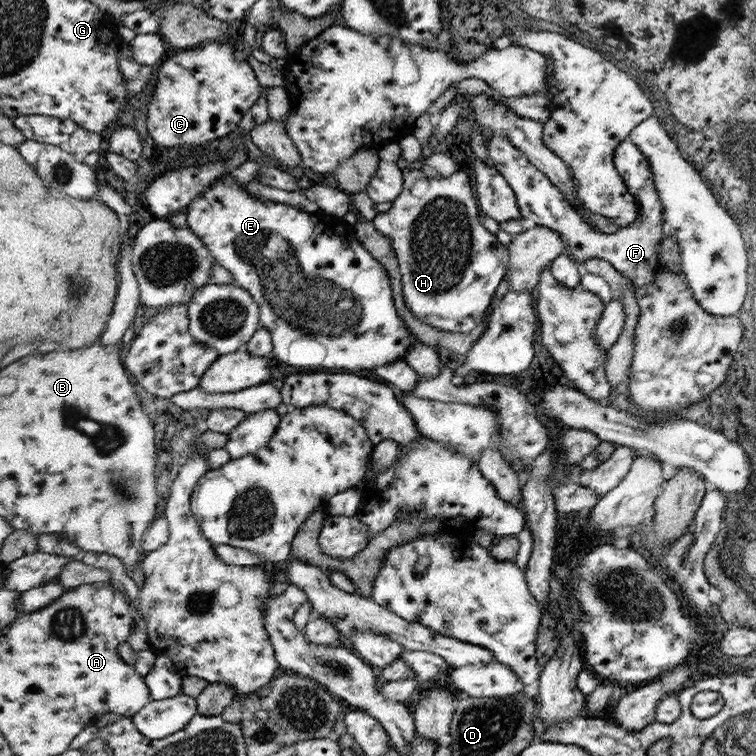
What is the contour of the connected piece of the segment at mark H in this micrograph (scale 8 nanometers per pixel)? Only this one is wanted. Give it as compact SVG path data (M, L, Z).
M404 167L403 189L401 190L401 194L396 197L396 200L391 202L391 207L386 212L377 213L372 221L377 231L389 239L391 247L394 249L399 264L399 271L401 272L401 285L408 310L414 314L417 320L422 320L426 326L444 332L469 333L480 325L486 315L486 311L491 305L493 296L509 272L508 263L510 262L511 255L509 253L509 247L502 244L496 235L489 232L484 225L482 225L482 222L478 220L478 216L480 216L480 212L478 212L479 204L474 204L474 202L476 202L474 195L472 195L472 200L470 200L470 179L471 177L463 171L463 168L446 178L428 178L422 169Z

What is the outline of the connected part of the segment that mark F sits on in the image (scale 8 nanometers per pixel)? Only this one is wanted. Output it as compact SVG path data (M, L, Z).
M501 134L488 136L488 166L498 171L517 191L517 205L520 207L522 218L529 224L545 226L555 230L564 240L568 253L578 264L589 258L603 258L613 263L613 267L620 271L634 285L646 286L650 284L656 274L663 268L658 263L657 251L663 238L663 206L656 190L653 172L646 155L628 138L614 153L617 170L625 179L625 185L636 195L640 203L641 216L630 227L619 228L615 233L601 233L591 225L582 221L582 217L574 210L573 205L561 193L561 189L554 186L529 158L517 147L508 142L508 136Z

